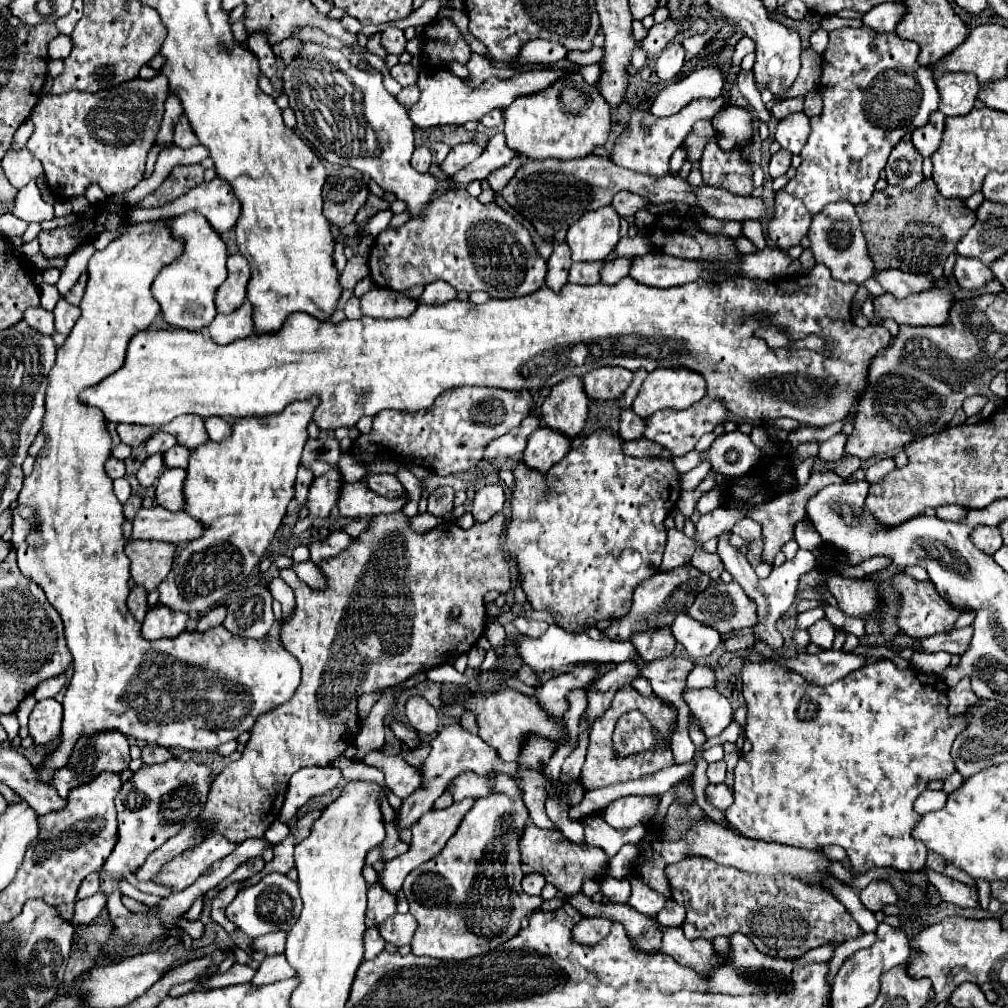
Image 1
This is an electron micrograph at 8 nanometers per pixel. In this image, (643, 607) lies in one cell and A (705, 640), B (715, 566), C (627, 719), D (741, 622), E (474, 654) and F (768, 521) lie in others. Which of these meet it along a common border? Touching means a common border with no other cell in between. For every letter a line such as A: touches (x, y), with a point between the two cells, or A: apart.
A: touches (675, 618)
B: touches (701, 572)
C: apart
D: touches (697, 596)
E: apart
F: apart

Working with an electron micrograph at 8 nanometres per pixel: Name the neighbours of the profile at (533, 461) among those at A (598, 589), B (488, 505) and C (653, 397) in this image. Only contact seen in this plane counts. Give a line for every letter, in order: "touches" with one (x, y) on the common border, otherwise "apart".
A: touches (549, 469)
B: apart
C: apart

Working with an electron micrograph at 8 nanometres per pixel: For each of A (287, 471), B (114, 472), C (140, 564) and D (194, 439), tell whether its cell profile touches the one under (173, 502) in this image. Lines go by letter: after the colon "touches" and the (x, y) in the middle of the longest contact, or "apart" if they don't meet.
A: touches (183, 489)
B: apart
C: apart
D: apart

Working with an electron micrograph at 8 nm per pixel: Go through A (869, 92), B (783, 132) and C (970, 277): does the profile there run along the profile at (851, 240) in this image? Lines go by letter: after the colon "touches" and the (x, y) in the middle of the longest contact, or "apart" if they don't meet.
A: touches (835, 201)
B: apart
C: apart

